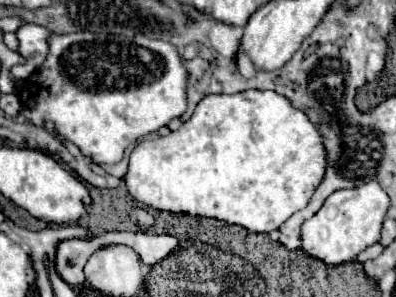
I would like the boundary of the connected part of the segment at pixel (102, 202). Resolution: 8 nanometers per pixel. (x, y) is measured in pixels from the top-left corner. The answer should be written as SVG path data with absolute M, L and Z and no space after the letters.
M121 183L117 189L95 189L91 187L91 209L89 209L89 223L87 229L91 233L101 231L139 231L141 227L133 223L131 209L135 201L131 201L125 185Z

